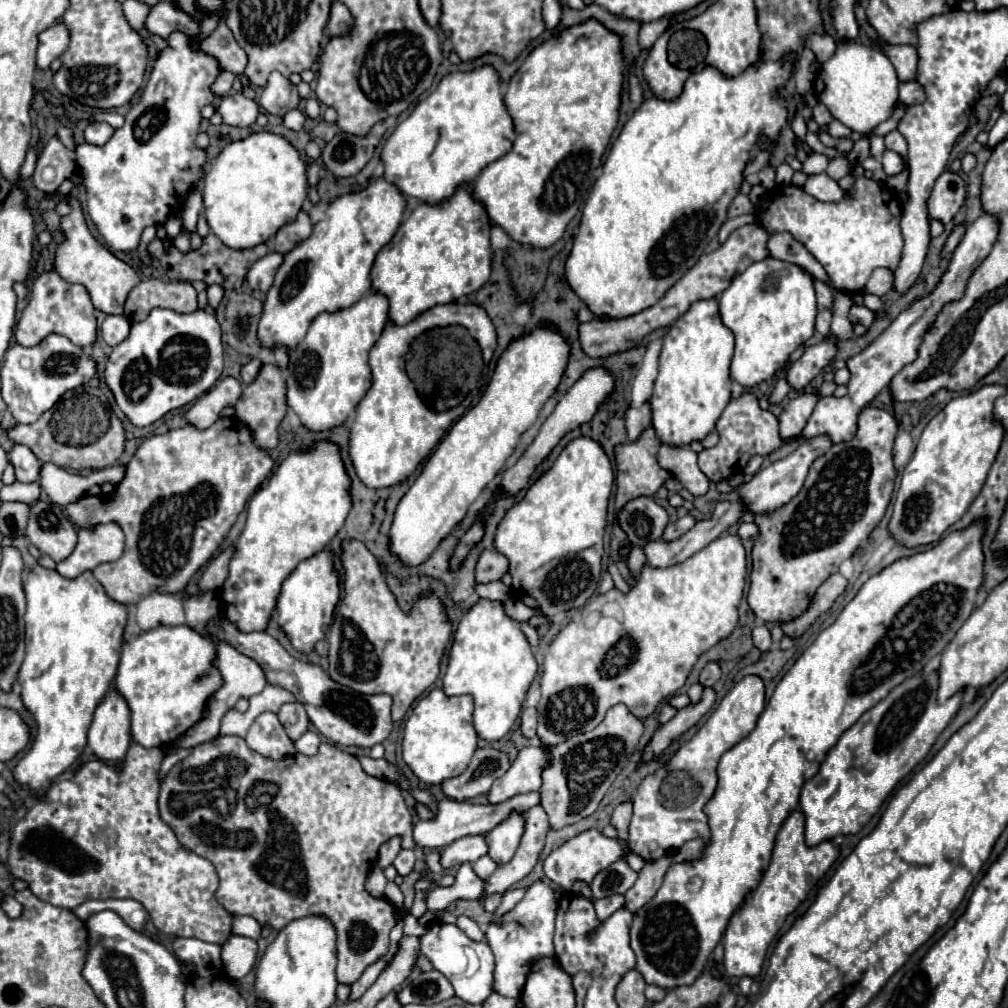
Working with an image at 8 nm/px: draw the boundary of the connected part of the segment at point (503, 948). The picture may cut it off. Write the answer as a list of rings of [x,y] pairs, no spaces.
[[[534,882],[528,886],[524,898],[498,921],[490,923],[486,930],[486,942],[496,956],[494,970],[494,990],[502,996],[518,998],[530,964],[544,956],[554,956],[554,920],[556,920],[556,900],[554,890],[544,882]]]

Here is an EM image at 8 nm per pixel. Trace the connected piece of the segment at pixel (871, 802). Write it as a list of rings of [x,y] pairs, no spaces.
[[[938,670],[930,674],[918,672],[910,676],[908,680],[904,680],[904,684],[892,688],[892,692],[888,692],[884,700],[880,700],[876,706],[864,712],[860,720],[840,736],[836,746],[828,752],[826,760],[822,762],[818,776],[808,780],[800,794],[800,806],[802,806],[800,810],[806,816],[806,844],[808,846],[816,846],[822,840],[834,838],[836,834],[856,834],[880,810],[882,802],[896,788],[896,784],[902,778],[906,778],[914,770],[914,766],[926,758],[926,754],[930,752],[940,732],[948,726],[948,722],[960,710],[960,704],[964,698],[964,688],[962,688],[944,704],[936,702],[938,684],[940,684]]]

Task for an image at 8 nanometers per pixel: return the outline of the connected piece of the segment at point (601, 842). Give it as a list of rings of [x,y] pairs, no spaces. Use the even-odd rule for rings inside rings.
[[[586,830],[578,836],[574,836],[572,840],[564,842],[560,848],[552,850],[546,860],[544,860],[544,874],[548,880],[552,880],[556,886],[564,888],[564,890],[570,890],[574,880],[586,880],[586,882],[592,882],[592,878],[608,868],[612,862],[616,862],[620,856],[624,854],[624,848],[620,846],[618,840],[610,840],[606,836],[602,836],[602,832],[598,830]]]

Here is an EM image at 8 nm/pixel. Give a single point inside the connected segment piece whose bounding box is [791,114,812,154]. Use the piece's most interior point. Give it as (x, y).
(799, 127)

